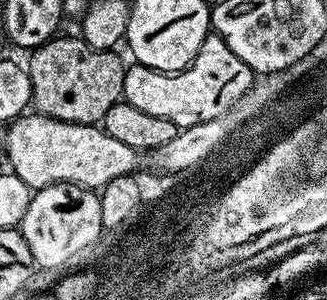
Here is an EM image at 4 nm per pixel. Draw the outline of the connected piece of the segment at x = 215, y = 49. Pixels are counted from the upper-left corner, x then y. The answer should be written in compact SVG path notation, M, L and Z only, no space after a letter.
M207 35L196 59L192 59L190 66L181 69L178 73L161 73L146 65L131 64L124 75L122 95L124 100L132 103L132 107L146 112L147 115L160 115L160 119L168 119L176 123L181 130L224 115L245 93L253 89L255 84L256 74L248 67L248 63L244 63L244 59L240 59L240 55L236 55L236 51L232 51L232 47L228 47L228 43L224 43L222 37Z

